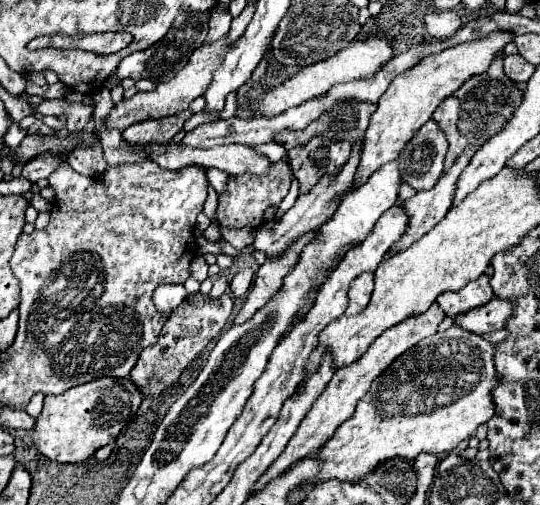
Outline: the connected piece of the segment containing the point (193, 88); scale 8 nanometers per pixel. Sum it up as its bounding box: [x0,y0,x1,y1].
[106,36,230,130]

